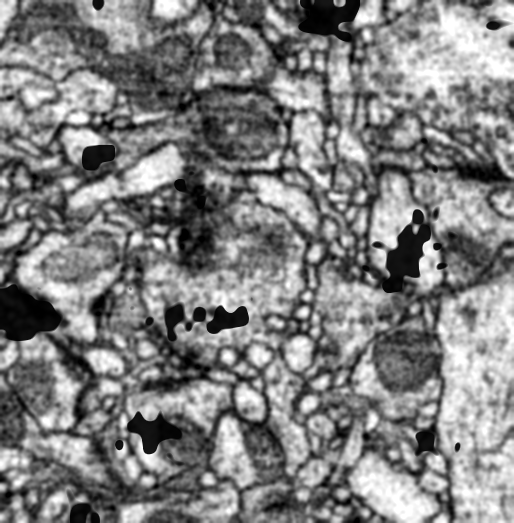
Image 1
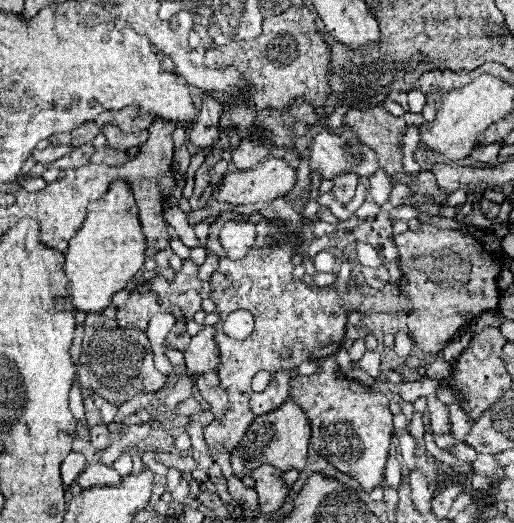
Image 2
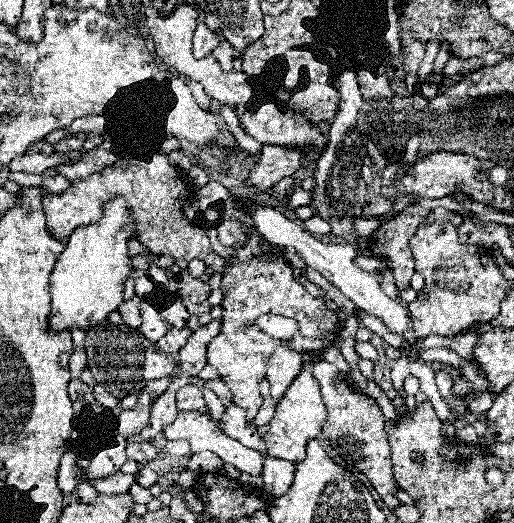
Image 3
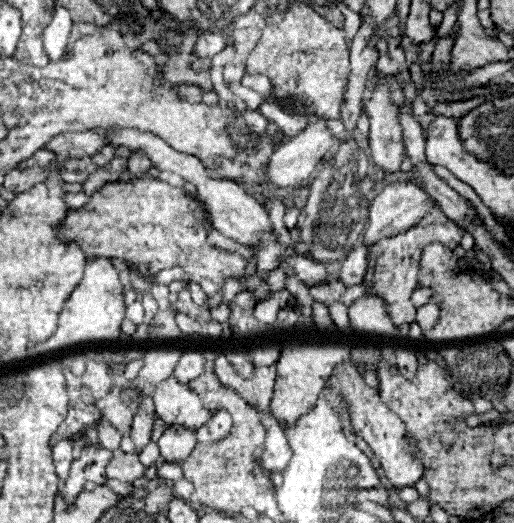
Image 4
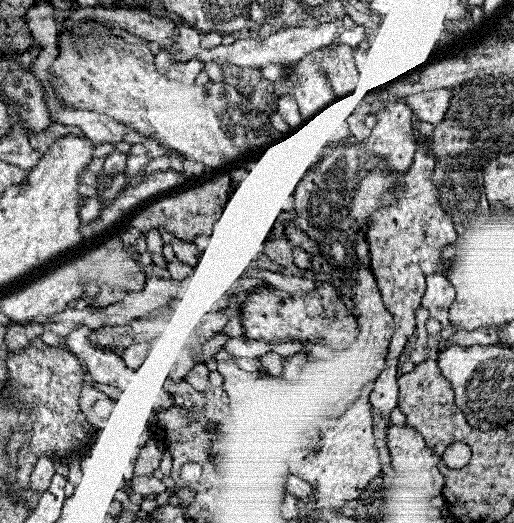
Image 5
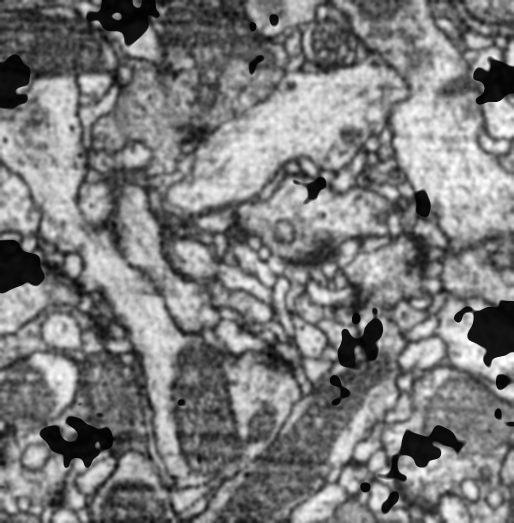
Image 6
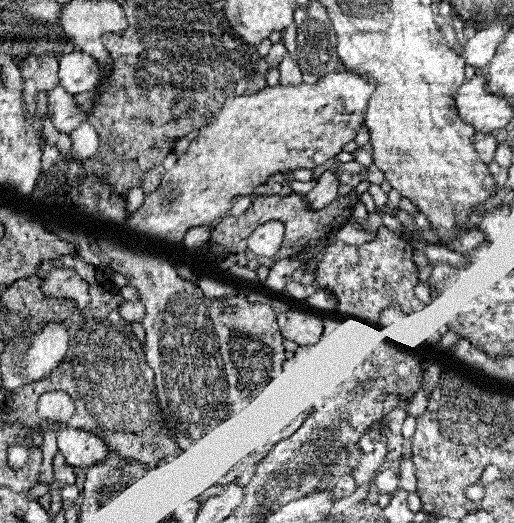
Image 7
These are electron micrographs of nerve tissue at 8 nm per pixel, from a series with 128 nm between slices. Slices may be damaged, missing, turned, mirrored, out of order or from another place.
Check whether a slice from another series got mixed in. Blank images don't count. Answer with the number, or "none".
none

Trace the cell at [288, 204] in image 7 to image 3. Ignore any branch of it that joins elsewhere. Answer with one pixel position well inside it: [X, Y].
[156, 191]

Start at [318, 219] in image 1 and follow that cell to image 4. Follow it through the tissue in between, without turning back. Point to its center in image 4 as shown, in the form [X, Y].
[290, 165]

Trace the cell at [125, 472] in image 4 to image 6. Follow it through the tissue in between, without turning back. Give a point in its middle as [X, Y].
[317, 508]

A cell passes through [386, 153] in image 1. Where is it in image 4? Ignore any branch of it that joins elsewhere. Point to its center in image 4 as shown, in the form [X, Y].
[111, 173]

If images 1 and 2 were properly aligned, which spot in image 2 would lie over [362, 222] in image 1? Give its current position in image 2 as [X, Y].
[151, 222]

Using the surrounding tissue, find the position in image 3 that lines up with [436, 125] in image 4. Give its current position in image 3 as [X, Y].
[434, 111]

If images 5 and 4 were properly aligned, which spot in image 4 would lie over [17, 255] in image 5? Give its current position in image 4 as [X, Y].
[20, 255]

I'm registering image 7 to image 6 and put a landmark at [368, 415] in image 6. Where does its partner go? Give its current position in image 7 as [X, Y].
[388, 407]

